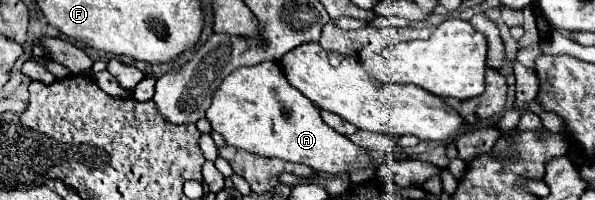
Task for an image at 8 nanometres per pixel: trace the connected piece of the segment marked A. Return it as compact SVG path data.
M275 61L235 69L215 91L207 119L227 145L261 157L279 157L331 175L347 175L357 167L377 167L365 149L323 123L319 109L285 81Z

